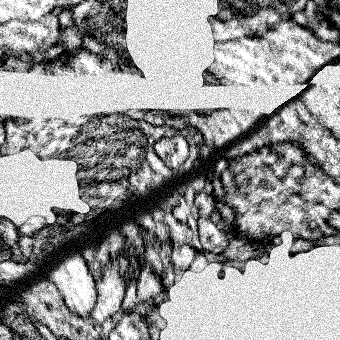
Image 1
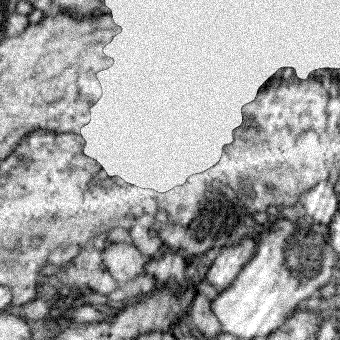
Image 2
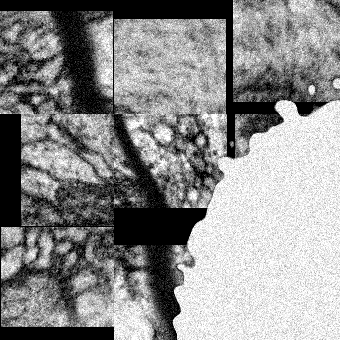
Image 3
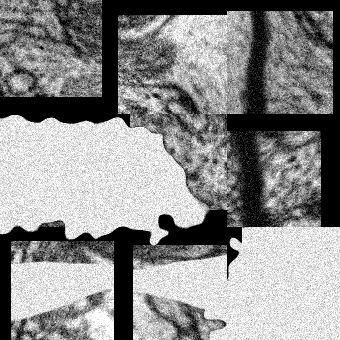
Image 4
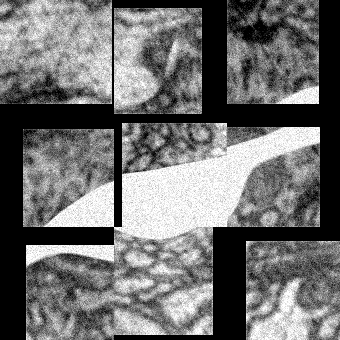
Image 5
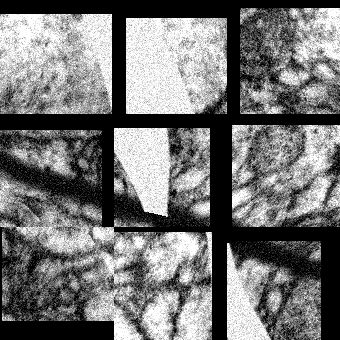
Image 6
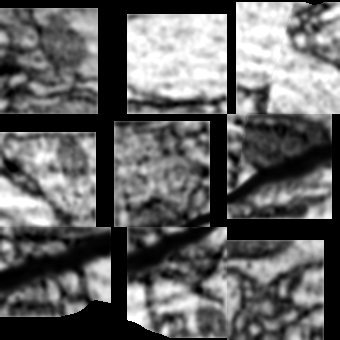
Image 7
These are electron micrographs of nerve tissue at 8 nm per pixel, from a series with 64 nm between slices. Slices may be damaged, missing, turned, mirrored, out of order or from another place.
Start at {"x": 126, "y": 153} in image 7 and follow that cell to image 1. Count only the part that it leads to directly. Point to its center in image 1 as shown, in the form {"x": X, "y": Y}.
{"x": 94, "y": 149}

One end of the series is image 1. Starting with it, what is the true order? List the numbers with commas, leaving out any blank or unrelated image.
1, 2, 4, 5, 6, 3, 7

